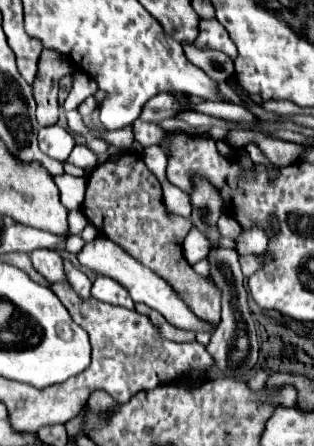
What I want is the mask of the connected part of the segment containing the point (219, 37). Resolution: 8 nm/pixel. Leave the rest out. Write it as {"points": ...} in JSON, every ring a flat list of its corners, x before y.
{"points":[[200,20,200,36,196,38,196,42,206,48,210,46,214,50,222,50,232,60,238,56,234,44,228,40,226,30,222,30,222,26,216,20]]}

